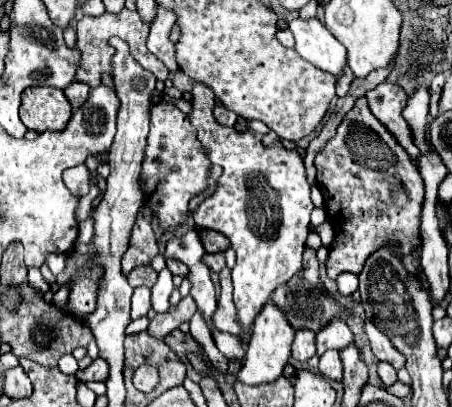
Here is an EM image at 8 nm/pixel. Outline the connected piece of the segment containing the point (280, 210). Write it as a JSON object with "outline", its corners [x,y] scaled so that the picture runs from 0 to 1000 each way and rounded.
{"outline":[[[427,201],[423,231],[427,275],[418,295],[436,319],[440,349],[462,369],[462,393],[493,408],[476,477],[449,491],[436,521],[427,521],[427,536],[436,560],[502,580],[511,609],[524,619],[524,649],[511,663],[520,703],[515,742],[529,791],[538,806],[551,806],[573,762],[595,742],[600,717],[662,668],[692,516],[688,457],[679,452],[662,373],[635,369],[622,354],[582,359],[555,319],[538,329],[520,314],[489,310],[471,285],[476,231],[462,211]]]}

